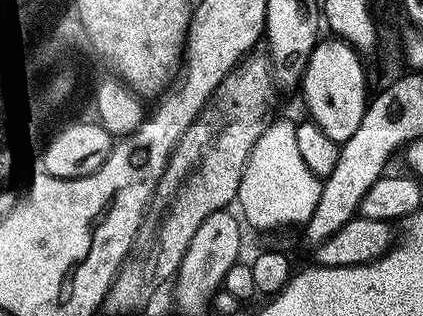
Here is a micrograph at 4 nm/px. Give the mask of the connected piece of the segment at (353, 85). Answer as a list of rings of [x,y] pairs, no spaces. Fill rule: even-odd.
[[[328,36],[317,41],[315,48],[310,52],[308,62],[304,65],[304,76],[300,79],[299,89],[304,90],[304,106],[308,109],[307,117],[330,136],[330,140],[343,143],[354,136],[358,124],[362,124],[364,110],[368,107],[370,93],[368,94],[368,82],[364,79],[364,66],[361,55],[349,42],[343,42],[337,36]]]

